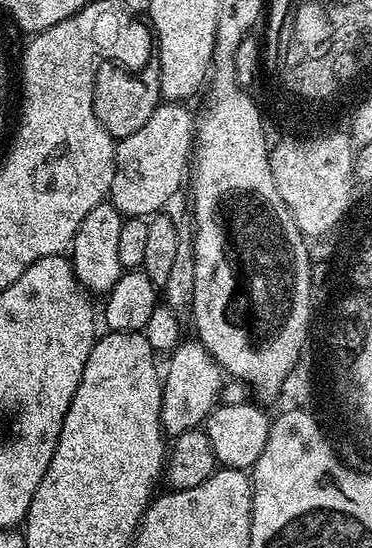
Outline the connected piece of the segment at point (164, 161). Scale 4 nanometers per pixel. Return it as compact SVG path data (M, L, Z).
M162 102L135 130L135 134L127 134L127 138L116 141L117 157L115 158L115 178L111 178L108 199L121 211L125 218L148 218L160 213L161 208L181 188L181 183L186 183L187 169L191 164L191 153L195 143L195 116L189 113L184 103Z

